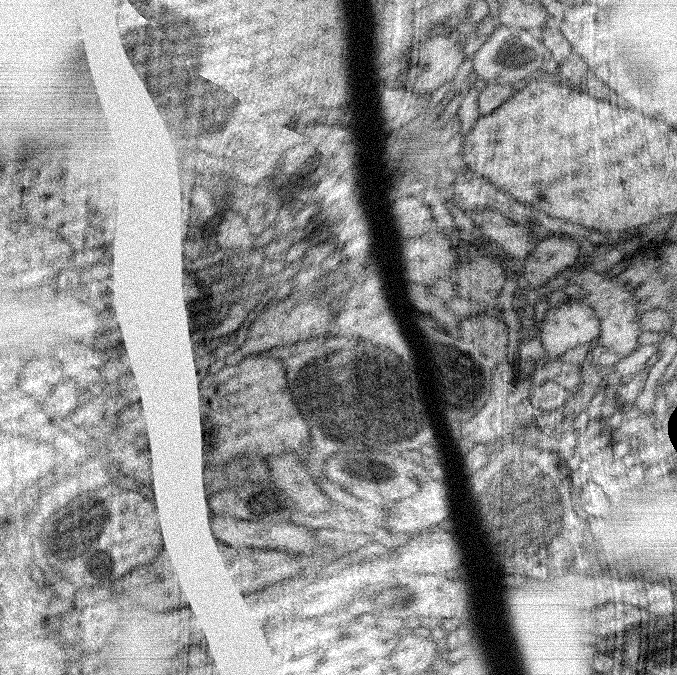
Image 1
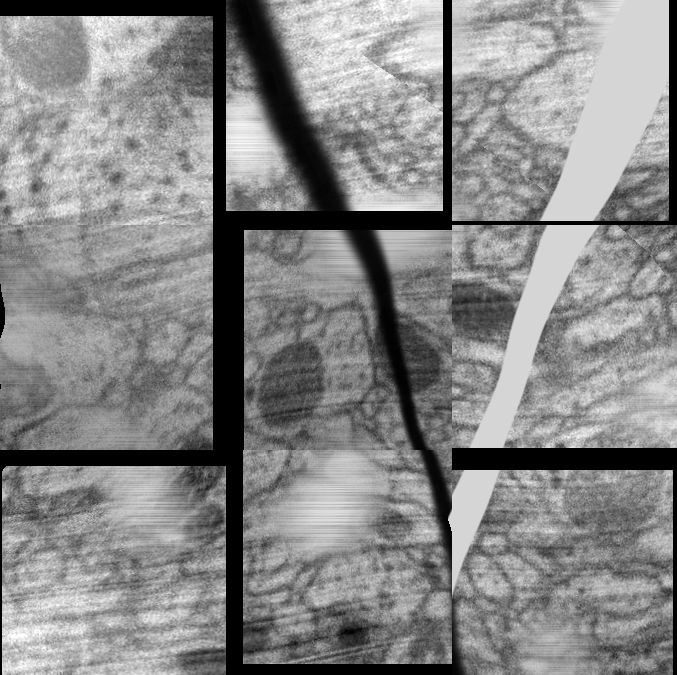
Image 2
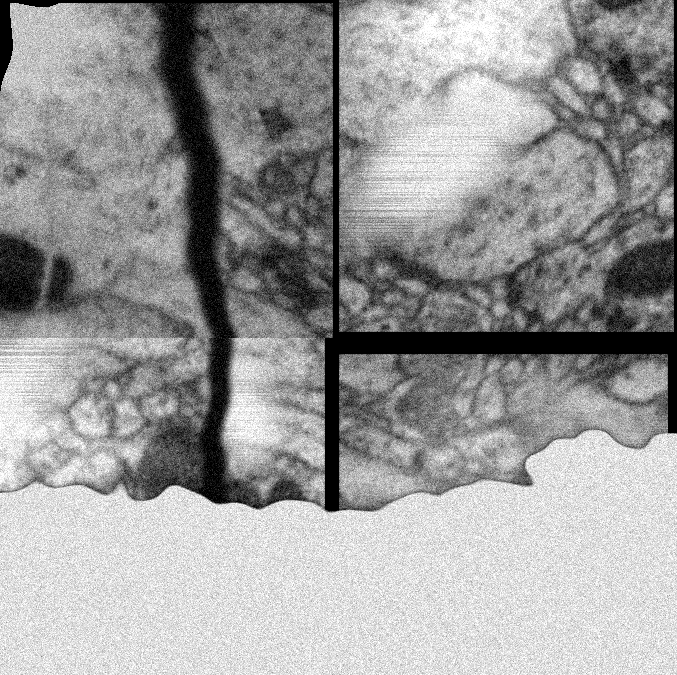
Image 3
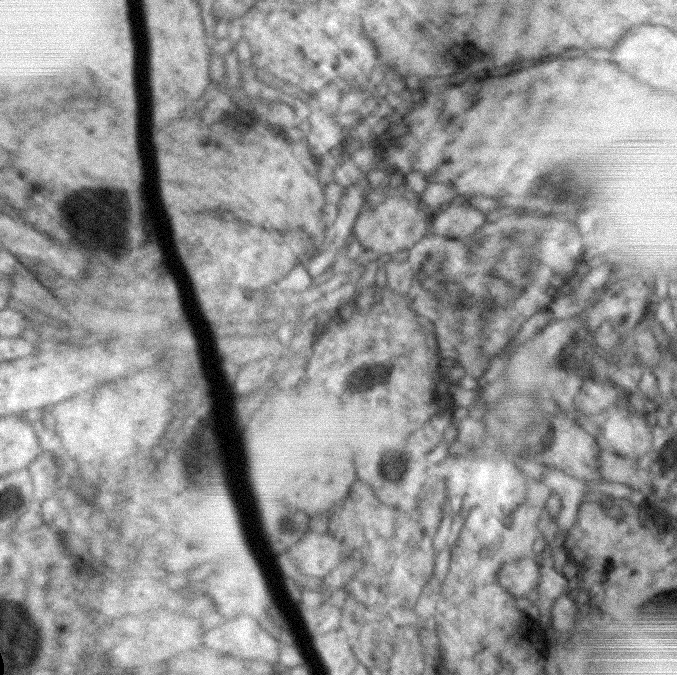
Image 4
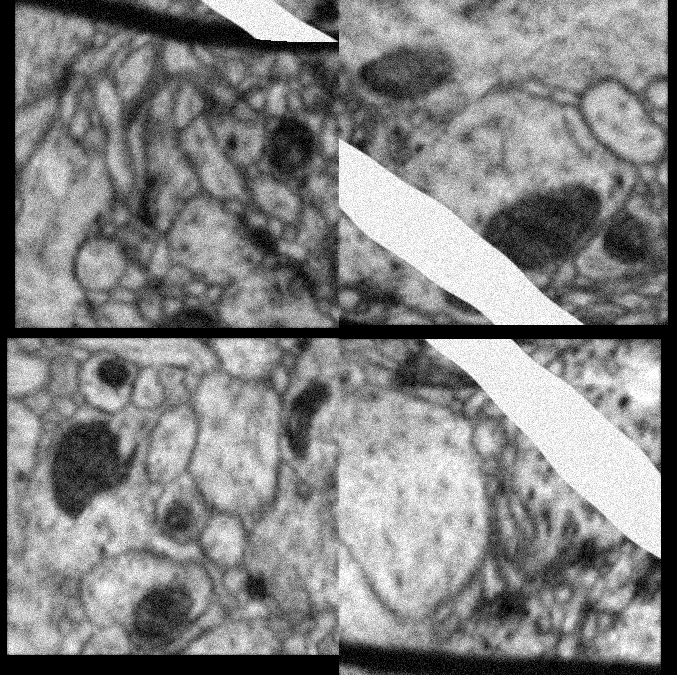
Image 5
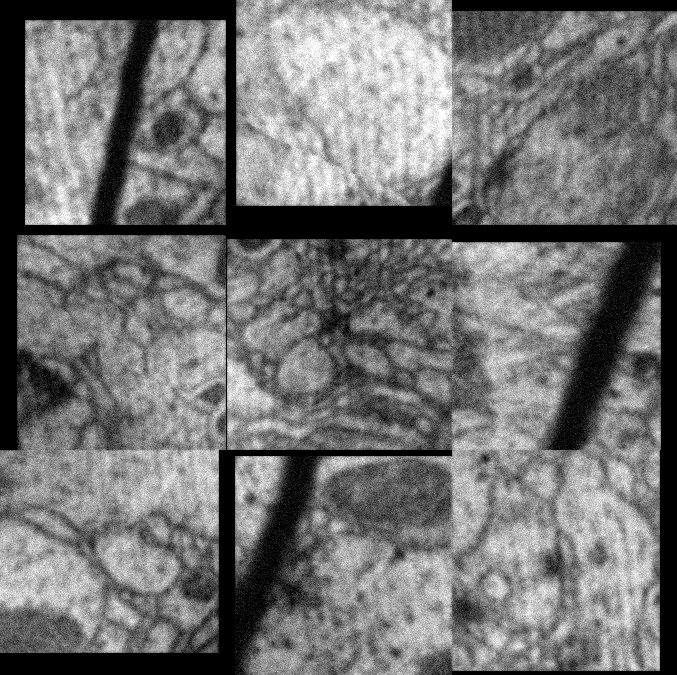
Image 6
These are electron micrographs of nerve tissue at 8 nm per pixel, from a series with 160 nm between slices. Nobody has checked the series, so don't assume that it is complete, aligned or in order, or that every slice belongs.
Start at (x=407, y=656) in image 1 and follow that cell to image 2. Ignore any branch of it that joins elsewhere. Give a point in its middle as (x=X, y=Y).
(x=441, y=606)

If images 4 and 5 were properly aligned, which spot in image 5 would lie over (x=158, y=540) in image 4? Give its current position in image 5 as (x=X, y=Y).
(x=25, y=563)

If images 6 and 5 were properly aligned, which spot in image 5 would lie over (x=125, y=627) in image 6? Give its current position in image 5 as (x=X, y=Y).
(x=635, y=203)

